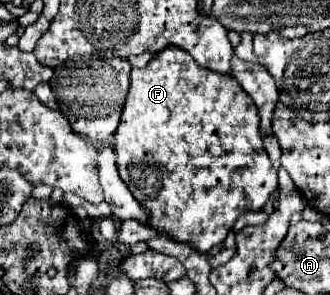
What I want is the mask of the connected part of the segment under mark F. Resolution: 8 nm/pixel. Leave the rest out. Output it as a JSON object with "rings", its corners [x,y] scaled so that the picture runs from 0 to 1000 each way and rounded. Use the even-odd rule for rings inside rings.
{"rings":[[[506,159],[500,173],[476,180],[470,200],[433,227],[433,234],[403,234],[397,241],[397,295],[391,295],[391,322],[385,322],[385,349],[379,349],[379,376],[367,390],[367,417],[348,444],[348,519],[355,519],[355,559],[361,559],[361,600],[379,614],[379,627],[391,634],[391,647],[403,654],[403,668],[421,681],[421,695],[452,722],[452,769],[500,790],[512,810],[524,817],[548,817],[548,824],[573,824],[585,844],[597,844],[603,858],[627,858],[639,837],[664,831],[682,817],[688,790],[700,783],[706,756],[748,715],[791,715],[797,695],[809,688],[815,661],[839,641],[839,573],[827,566],[803,498],[797,498],[797,471],[785,451],[785,376],[767,349],[767,336],[730,302],[730,288],[712,275],[712,261],[700,254],[670,254],[670,247],[645,247],[633,234],[609,234],[585,193],[573,180],[561,180],[542,159]]]}

